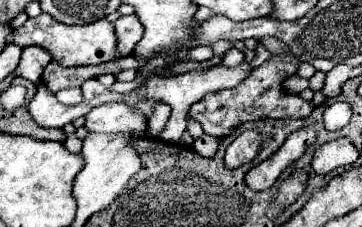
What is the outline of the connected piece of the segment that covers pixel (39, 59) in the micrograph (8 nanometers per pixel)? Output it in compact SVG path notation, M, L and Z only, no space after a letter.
M36 45L24 47L20 65L16 67L16 75L32 81L34 85L40 85L42 71L44 71L44 67L46 67L50 61L52 61L52 55L50 55L46 49L36 47Z

